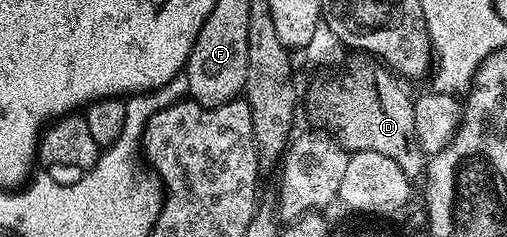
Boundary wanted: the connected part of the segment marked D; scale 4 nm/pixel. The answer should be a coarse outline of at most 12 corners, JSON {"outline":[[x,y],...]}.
{"outline":[[360,58],[316,92],[349,153],[374,150],[423,177],[414,106],[387,67]]}

